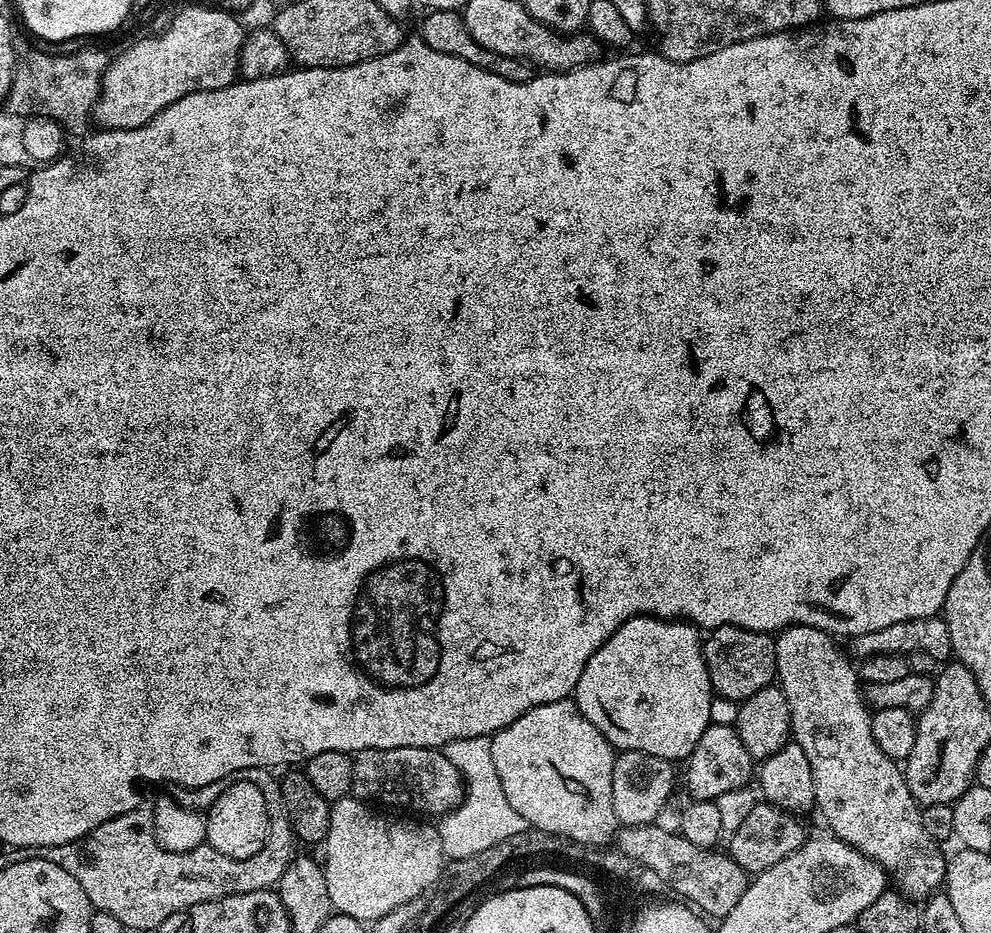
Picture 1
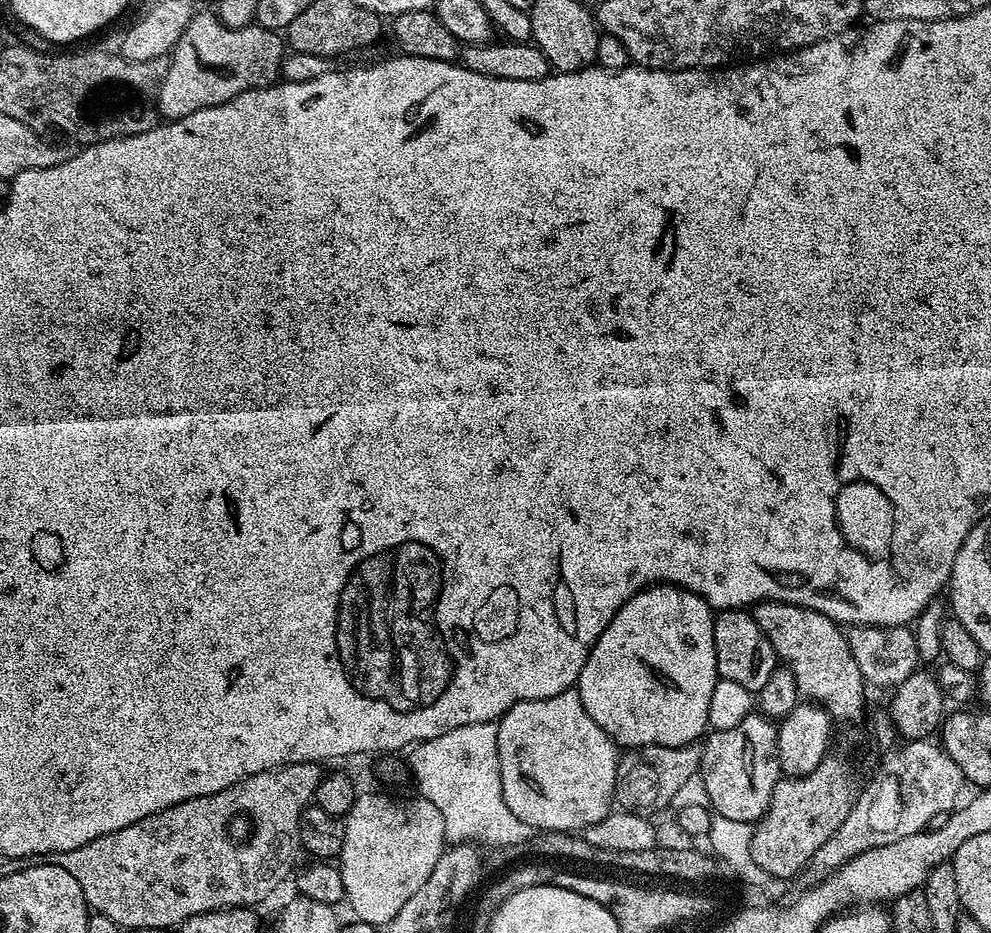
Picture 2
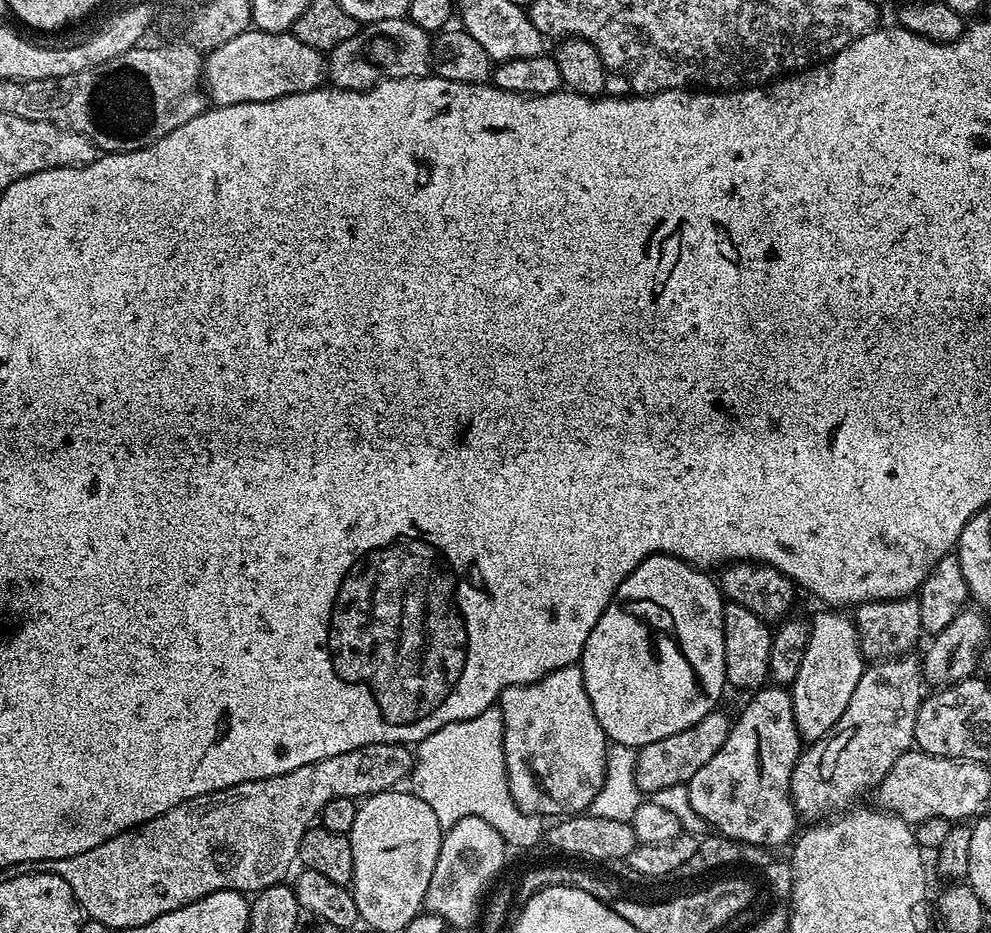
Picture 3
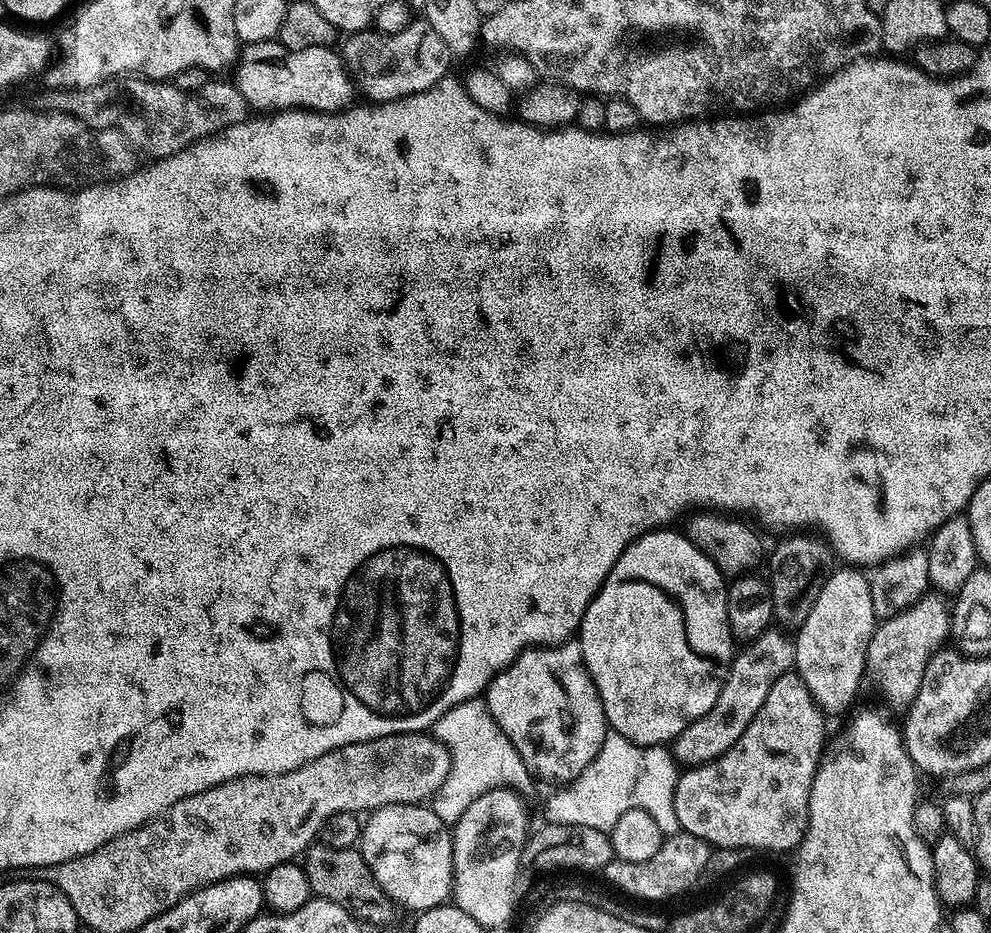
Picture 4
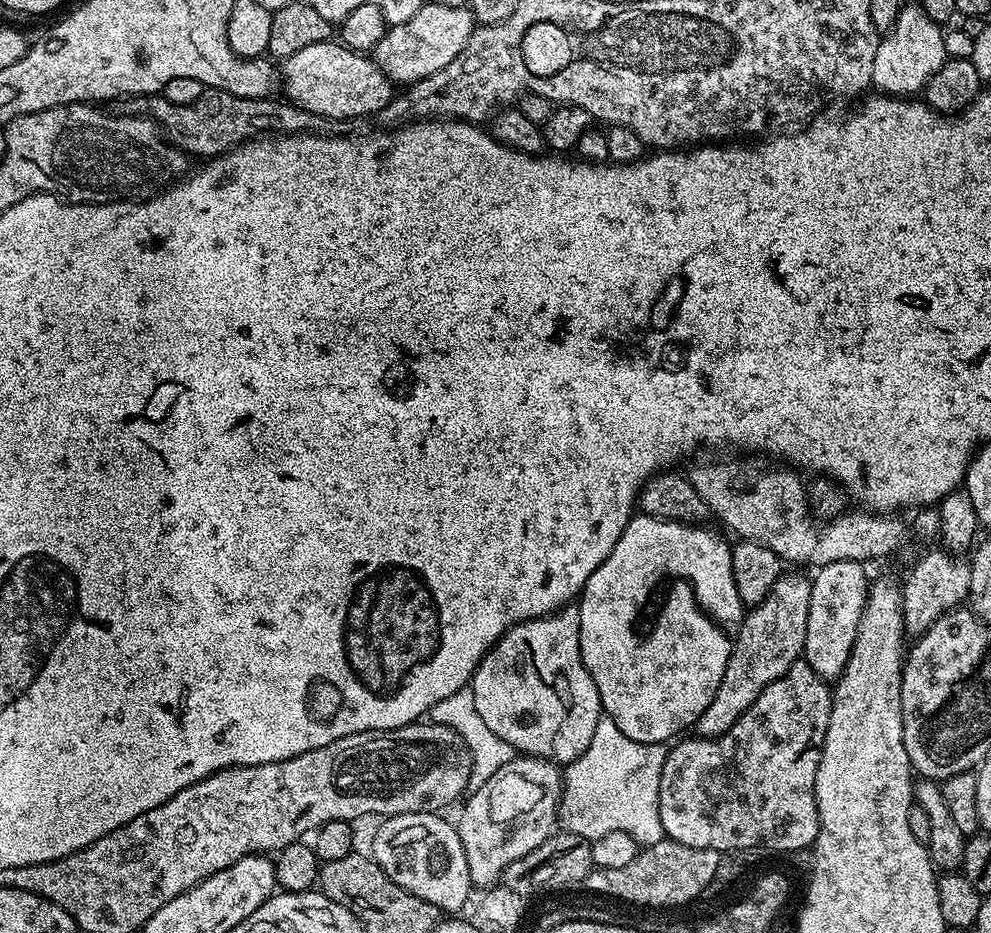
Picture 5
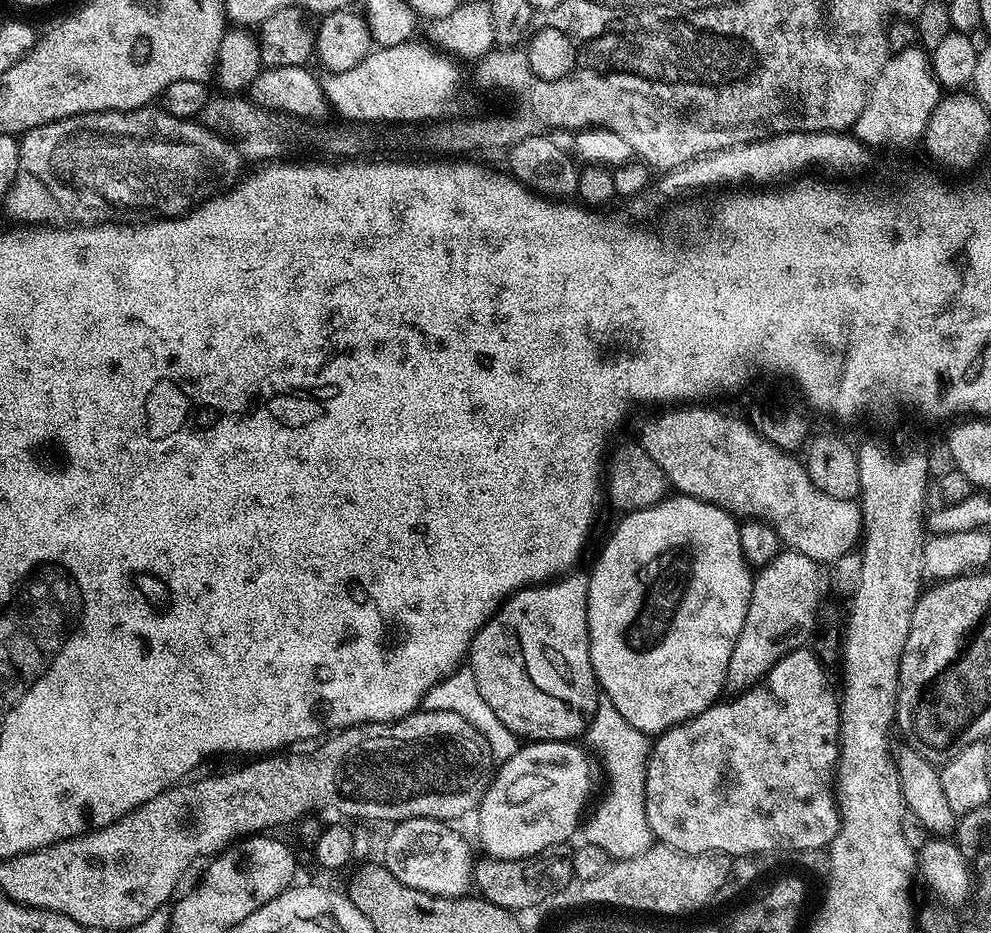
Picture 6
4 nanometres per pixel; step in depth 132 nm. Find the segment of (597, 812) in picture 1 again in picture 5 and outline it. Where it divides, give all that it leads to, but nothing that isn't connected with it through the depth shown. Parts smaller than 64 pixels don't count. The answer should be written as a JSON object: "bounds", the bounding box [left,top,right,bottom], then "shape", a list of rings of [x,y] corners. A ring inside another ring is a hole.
{"bounds":[470,603,602,766],"shape":[[[579,603],[566,604],[548,616],[524,620],[506,629],[476,667],[470,687],[478,714],[486,722],[486,727],[494,730],[502,742],[510,742],[517,753],[540,756],[560,766],[577,760],[586,746],[590,746],[594,726],[598,726],[602,715],[598,686],[594,686],[594,678],[590,678],[582,662]]]}

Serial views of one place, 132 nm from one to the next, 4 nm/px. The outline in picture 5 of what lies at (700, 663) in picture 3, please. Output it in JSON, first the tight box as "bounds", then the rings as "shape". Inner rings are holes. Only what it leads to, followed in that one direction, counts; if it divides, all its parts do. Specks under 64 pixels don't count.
{"bounds":[578,514,746,744],"shape":[[[643,514],[633,515],[632,521],[622,530],[622,538],[610,550],[606,562],[590,574],[583,592],[578,597],[580,605],[580,649],[582,650],[582,662],[594,678],[594,686],[598,686],[600,706],[603,715],[608,716],[626,734],[626,738],[634,738],[634,742],[646,742],[647,744],[664,744],[672,742],[681,734],[695,725],[696,719],[714,702],[714,694],[718,694],[718,686],[722,682],[722,674],[726,674],[726,662],[730,662],[732,653],[732,641],[736,639],[740,624],[744,621],[746,609],[744,603],[738,598],[738,586],[734,586],[734,570],[732,569],[732,549],[729,541],[715,536],[708,526],[693,526],[691,524],[679,524],[673,520],[659,520],[653,516]]]}

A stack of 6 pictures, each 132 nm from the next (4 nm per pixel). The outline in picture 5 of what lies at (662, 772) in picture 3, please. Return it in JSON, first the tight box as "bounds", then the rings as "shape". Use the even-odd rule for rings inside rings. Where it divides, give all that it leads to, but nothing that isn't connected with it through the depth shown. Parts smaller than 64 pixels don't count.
{"bounds":[694,571,811,737],"shape":[[[785,571],[778,582],[774,582],[768,597],[745,615],[736,639],[732,641],[730,662],[726,662],[726,674],[722,674],[718,694],[714,694],[714,702],[710,702],[710,706],[706,706],[696,719],[694,732],[697,737],[724,736],[726,730],[730,730],[730,726],[734,726],[734,722],[738,722],[738,718],[754,706],[758,694],[762,694],[770,682],[782,678],[782,674],[786,674],[786,670],[803,657],[811,586],[808,576]]]}

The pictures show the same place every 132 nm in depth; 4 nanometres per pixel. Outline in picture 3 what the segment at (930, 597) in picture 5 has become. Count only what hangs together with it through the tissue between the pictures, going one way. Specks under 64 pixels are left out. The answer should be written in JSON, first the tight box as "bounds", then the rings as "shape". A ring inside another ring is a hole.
{"bounds":[790,654,926,822],"shape":[[[905,654],[888,659],[877,659],[864,669],[858,686],[850,697],[849,705],[828,734],[820,740],[809,743],[800,753],[790,780],[792,804],[797,815],[806,822],[818,822],[837,815],[850,808],[858,796],[875,789],[898,762],[903,752],[913,751],[914,722],[918,718],[920,701],[926,692],[924,670],[915,655]]]}

